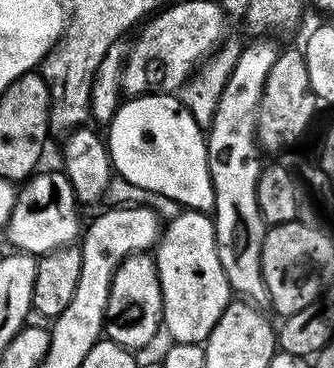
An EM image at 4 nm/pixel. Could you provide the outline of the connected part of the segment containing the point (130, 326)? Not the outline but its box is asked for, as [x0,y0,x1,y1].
[103,253,163,352]

